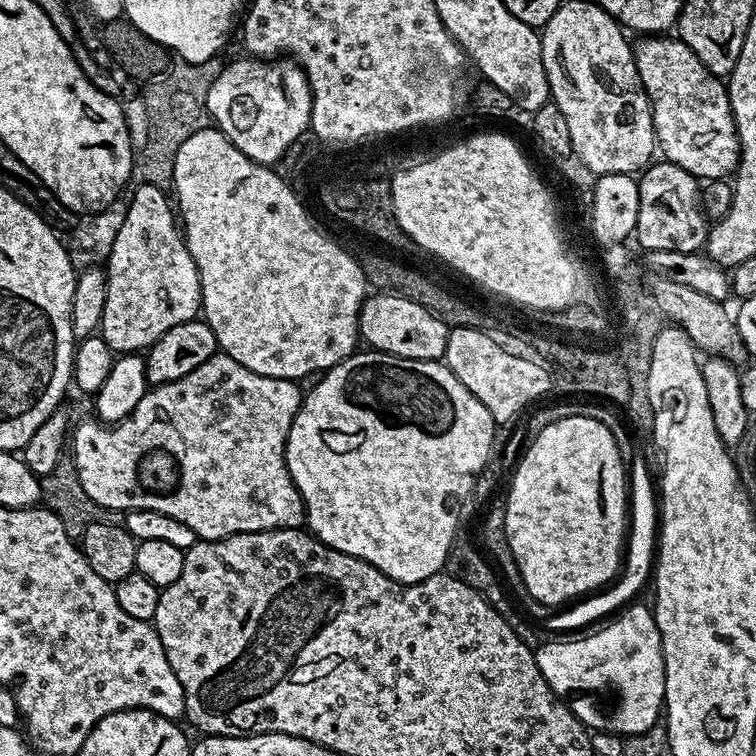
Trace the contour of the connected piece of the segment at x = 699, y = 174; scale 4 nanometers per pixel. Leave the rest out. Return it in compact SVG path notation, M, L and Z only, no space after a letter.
M644 34L637 40L632 53L652 104L656 143L662 156L664 152L663 159L682 166L701 182L728 180L740 164L740 143L725 81L706 70L698 54L675 35Z

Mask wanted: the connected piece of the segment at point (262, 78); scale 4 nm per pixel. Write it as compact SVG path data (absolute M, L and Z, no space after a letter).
M243 58L233 64L225 63L221 72L214 78L210 86L206 106L211 123L224 133L226 139L238 146L246 158L259 164L273 166L284 158L287 148L299 141L309 131L312 123L312 91L308 79L300 69L300 65L291 58L273 58L261 60L259 58Z

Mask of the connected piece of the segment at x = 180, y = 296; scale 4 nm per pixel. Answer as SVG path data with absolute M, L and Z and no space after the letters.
M144 184L135 185L131 190L132 200L127 201L126 220L106 257L108 289L106 306L102 310L102 322L98 329L99 336L116 354L136 354L151 348L159 336L170 330L170 326L197 319L201 311L198 270L194 266L194 258L190 258L190 250L184 245L169 193L156 185Z

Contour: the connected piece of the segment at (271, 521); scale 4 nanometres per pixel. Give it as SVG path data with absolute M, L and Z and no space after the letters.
M217 354L202 362L198 370L190 370L186 378L149 387L146 395L138 402L138 406L134 406L134 410L130 410L130 414L117 424L109 426L96 418L77 423L70 436L70 457L76 464L78 478L81 479L86 494L103 510L121 514L127 514L133 508L154 510L158 514L178 518L182 526L190 526L190 530L194 530L194 534L201 540L221 540L239 532L269 532L271 528L300 528L306 520L304 503L298 494L298 486L294 486L290 478L290 470L286 466L286 438L300 409L302 399L300 387L301 385L294 380L254 374L254 370L246 370L242 362L234 362L234 358Z

